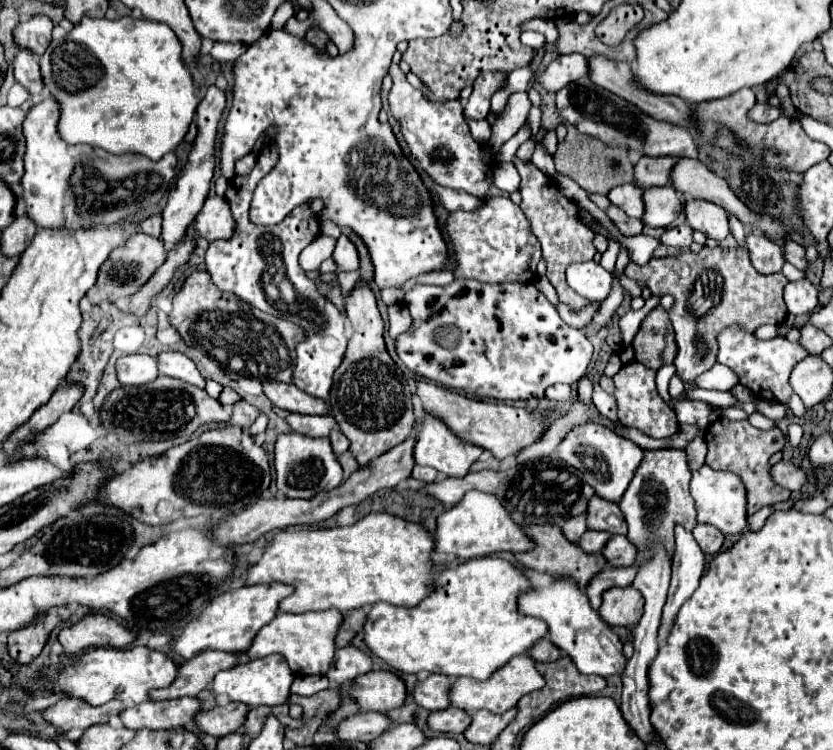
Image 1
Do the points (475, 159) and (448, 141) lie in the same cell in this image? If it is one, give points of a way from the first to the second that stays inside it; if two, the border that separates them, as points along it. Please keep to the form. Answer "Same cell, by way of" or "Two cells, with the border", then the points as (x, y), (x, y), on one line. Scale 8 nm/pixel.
Same cell, by way of (476, 158)

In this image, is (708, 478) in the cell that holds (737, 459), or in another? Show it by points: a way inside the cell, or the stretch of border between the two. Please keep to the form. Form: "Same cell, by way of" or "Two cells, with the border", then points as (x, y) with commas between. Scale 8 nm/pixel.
Two cells, with the border (705, 464), (708, 464), (715, 470), (731, 471), (740, 477), (747, 491), (747, 516)

